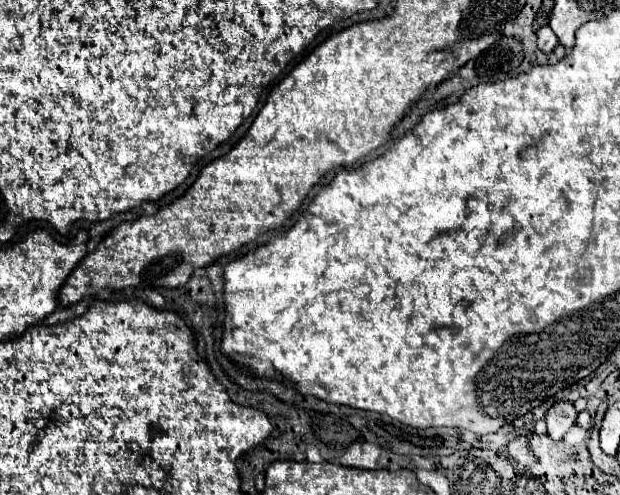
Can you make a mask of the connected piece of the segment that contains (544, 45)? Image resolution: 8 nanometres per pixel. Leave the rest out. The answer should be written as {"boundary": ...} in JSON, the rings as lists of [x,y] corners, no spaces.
{"boundary":[[[548,25],[542,27],[536,35],[538,35],[538,47],[540,47],[544,53],[552,53],[554,47],[558,45],[558,37],[552,33],[552,29],[550,29]]]}

